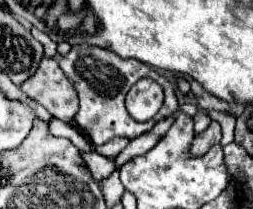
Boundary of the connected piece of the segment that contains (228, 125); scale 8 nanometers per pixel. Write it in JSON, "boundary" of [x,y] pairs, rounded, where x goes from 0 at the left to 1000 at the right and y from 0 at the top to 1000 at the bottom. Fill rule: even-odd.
{"boundary":[[[826,531],[826,550],[881,608],[881,665],[874,665],[874,694],[889,703],[897,684],[921,675],[921,617],[929,617],[929,560],[913,550],[889,550],[889,541],[866,541],[866,531]]]}

